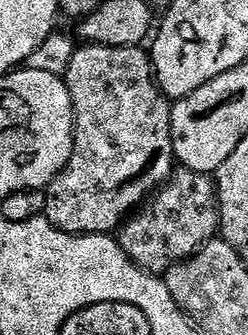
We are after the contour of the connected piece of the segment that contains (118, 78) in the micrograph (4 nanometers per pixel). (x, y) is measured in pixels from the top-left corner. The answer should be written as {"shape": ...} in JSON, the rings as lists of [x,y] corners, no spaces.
{"shape":[[[82,44],[75,51],[71,67],[67,67],[63,80],[73,100],[73,154],[65,170],[44,190],[43,217],[65,233],[113,235],[125,224],[130,214],[175,172],[171,139],[173,107],[170,98],[162,93],[157,84],[152,56],[136,45],[111,47]]]}

